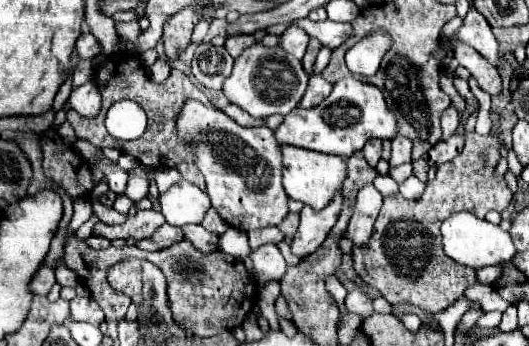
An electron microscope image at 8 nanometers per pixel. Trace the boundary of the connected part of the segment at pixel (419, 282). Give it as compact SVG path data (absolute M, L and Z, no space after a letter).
M465 133L465 147L459 157L437 168L436 176L426 184L423 197L407 201L401 195L385 197L383 209L375 221L373 237L365 247L353 249L353 265L359 277L375 287L393 305L399 301L421 307L425 313L437 313L447 309L463 291L477 283L475 269L465 267L449 259L441 245L441 223L457 213L469 211L483 219L487 211L503 211L509 207L513 193L507 187L505 177L495 175L495 167L501 159L501 139L495 135Z

